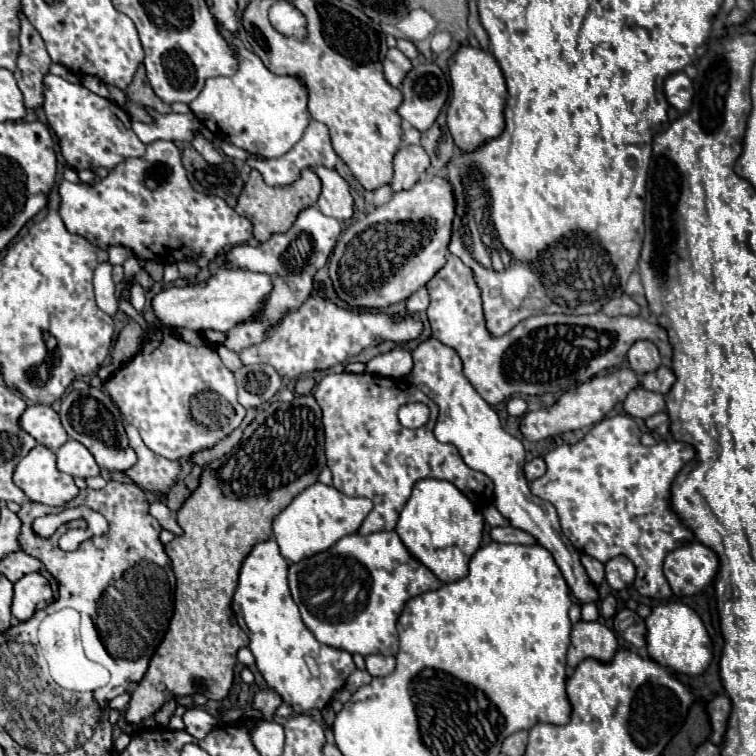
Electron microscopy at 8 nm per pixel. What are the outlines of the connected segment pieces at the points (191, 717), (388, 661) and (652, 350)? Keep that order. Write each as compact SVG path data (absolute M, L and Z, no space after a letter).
M201 708L187 710L183 714L183 722L185 722L185 730L195 738L205 738L213 728L219 726L219 720Z
M371 654L371 656L365 656L365 662L367 662L367 672L371 676L387 676L395 668L395 658L393 656Z
M635 342L627 354L629 358L629 366L633 372L637 374L645 374L645 372L657 372L657 368L661 368L661 356L659 350L655 348L655 344L651 342Z

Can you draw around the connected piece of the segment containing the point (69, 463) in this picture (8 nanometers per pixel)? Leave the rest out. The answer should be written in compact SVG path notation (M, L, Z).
M67 440L57 452L57 468L73 478L89 478L89 476L99 476L101 468L97 466L95 458L91 456L91 452L79 444L77 440Z

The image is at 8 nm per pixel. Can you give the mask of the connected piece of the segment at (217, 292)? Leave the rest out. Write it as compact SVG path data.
M219 268L211 278L197 286L167 286L153 296L151 308L157 320L169 328L189 328L195 332L211 328L227 332L237 322L251 318L259 310L263 296L267 296L271 288L273 284L267 274Z

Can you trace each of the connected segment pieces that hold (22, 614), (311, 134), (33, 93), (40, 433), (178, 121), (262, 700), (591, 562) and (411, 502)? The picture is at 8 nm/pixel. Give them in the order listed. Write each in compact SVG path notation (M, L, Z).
M25 574L15 582L15 596L11 614L17 620L29 620L37 610L45 608L53 600L53 590L41 574Z
M311 120L311 124L307 126L303 138L287 152L283 154L281 158L275 158L275 160L259 160L259 158L251 158L251 168L259 170L259 174L263 176L263 180L269 184L269 186L279 186L279 188L287 188L289 184L293 184L297 180L297 176L301 176L301 172L305 168L317 168L317 166L325 166L325 168L331 168L335 170L339 162L339 156L337 152L333 152L333 144L331 144L331 136L329 136L329 128L325 128L325 124L317 122L317 120Z
M19 12L19 20L21 20L21 34L19 34L21 52L17 60L15 78L17 78L19 90L23 92L25 106L31 110L37 110L43 106L43 100L45 100L43 98L43 76L49 72L51 58L45 50L45 44L39 32L33 28L33 24L29 24L23 12Z
M27 406L27 410L21 414L19 424L39 444L47 446L53 452L67 440L67 432L63 430L57 412L51 406Z
M155 110L149 112L153 116L153 124L133 124L133 132L145 144L153 140L173 140L173 142L191 142L193 130L201 124L191 112L189 114L157 114Z
M261 690L255 694L255 708L263 712L265 720L271 720L275 714L275 708L281 704L281 698L273 690Z
M581 554L581 564L583 564L583 568L587 570L587 576L589 576L591 584L593 584L595 588L599 588L599 584L601 584L603 578L605 578L605 574L603 574L603 564L601 564L599 560L587 556L587 554Z
M425 478L413 486L413 494L401 510L395 530L407 550L421 564L425 564L443 584L447 584L465 576L467 564L481 544L483 524L483 514L473 508L473 502L459 488L449 484L447 480Z

